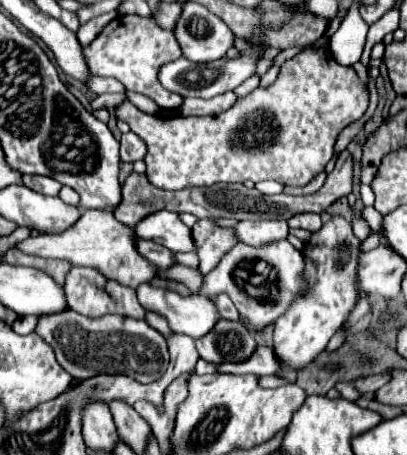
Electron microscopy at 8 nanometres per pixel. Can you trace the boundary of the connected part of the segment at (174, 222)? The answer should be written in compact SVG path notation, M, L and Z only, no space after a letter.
M156 211L142 219L134 229L142 239L152 239L176 253L196 251L190 227L186 227L172 211Z

